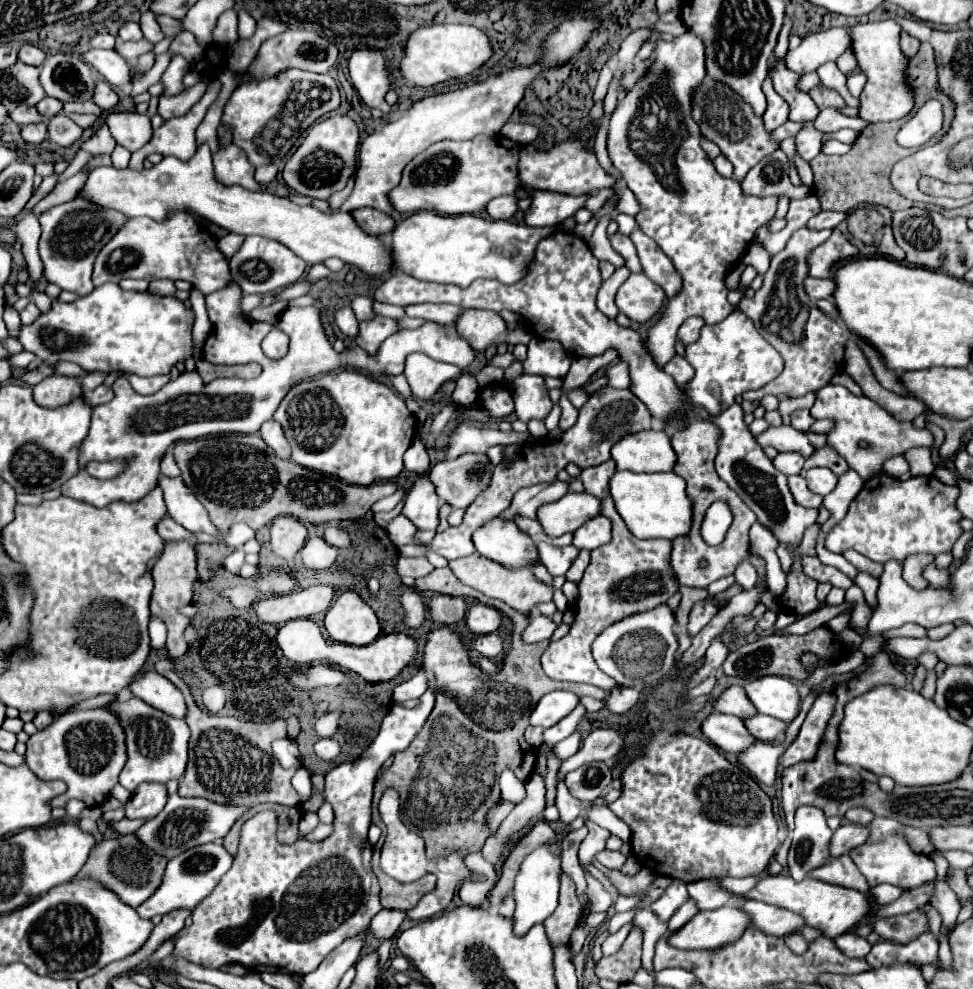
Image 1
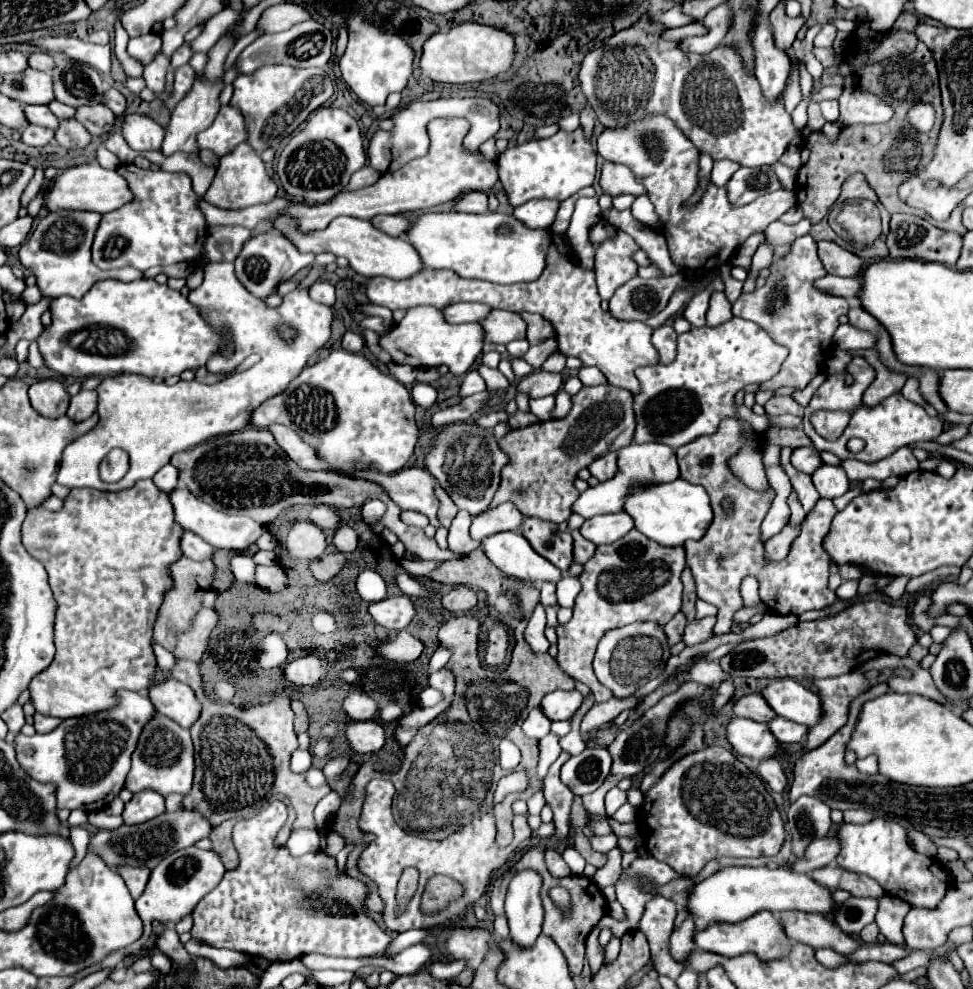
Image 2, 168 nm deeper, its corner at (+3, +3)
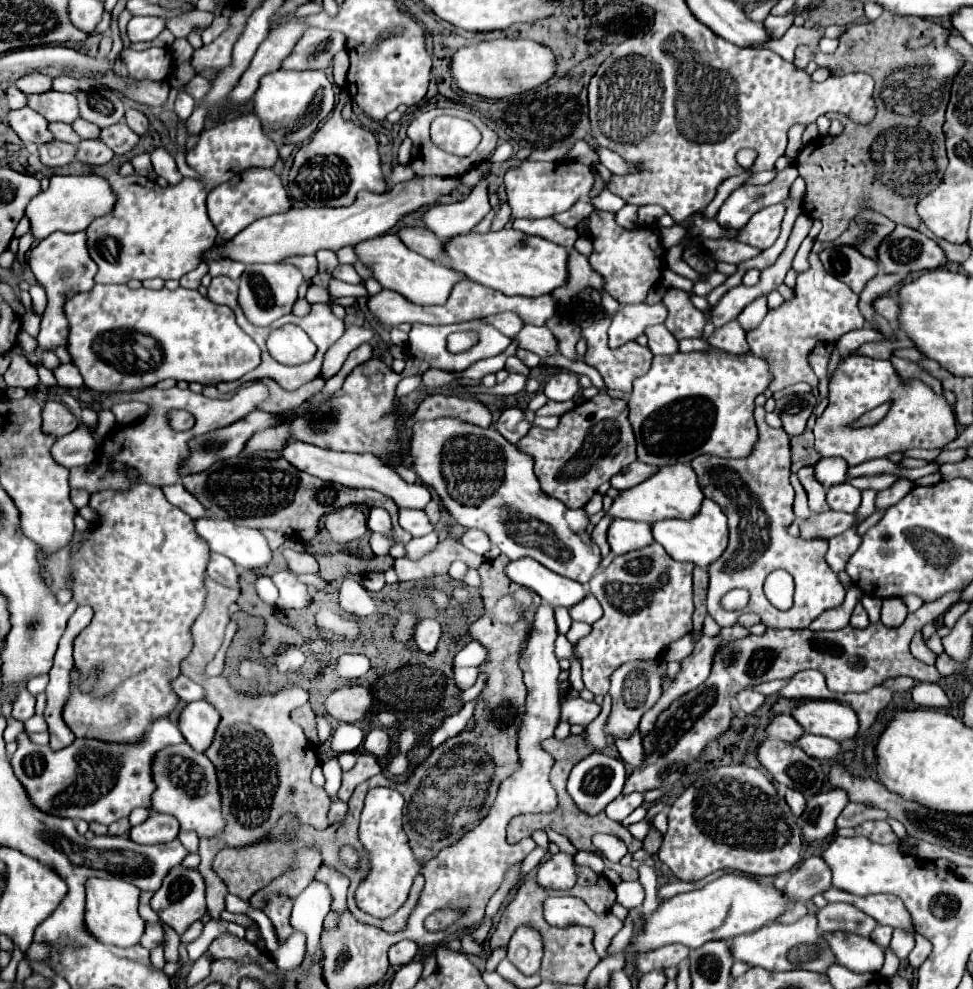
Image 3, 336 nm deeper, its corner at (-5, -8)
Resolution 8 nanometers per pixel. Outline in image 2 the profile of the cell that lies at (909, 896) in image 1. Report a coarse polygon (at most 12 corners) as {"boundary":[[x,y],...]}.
{"boundary":[[847,898],[833,920],[847,934],[859,934],[875,920],[879,902]]}

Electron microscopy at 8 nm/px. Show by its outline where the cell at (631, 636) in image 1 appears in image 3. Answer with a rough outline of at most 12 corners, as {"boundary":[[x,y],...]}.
{"boundary":[[665,659],[613,671],[607,733],[629,737],[661,697]]}

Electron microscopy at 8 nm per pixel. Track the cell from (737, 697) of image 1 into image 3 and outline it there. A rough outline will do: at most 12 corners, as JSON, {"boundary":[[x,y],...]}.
{"boundary":[[787,713],[771,717],[765,731],[795,743],[805,733]]}

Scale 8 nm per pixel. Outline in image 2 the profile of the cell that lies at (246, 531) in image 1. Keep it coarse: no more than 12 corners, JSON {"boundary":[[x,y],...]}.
{"boundary":[[187,488],[171,492],[175,520],[213,548],[245,550],[265,532],[215,510]]}

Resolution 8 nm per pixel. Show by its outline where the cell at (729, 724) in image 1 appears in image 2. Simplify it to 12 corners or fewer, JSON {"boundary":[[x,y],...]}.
{"boundary":[[731,720],[727,738],[737,754],[755,760],[787,754],[769,728]]}

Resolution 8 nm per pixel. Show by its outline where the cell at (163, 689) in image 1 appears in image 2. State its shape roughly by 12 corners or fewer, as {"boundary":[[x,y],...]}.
{"boundary":[[173,678],[151,686],[159,714],[191,728],[201,714],[193,688]]}

